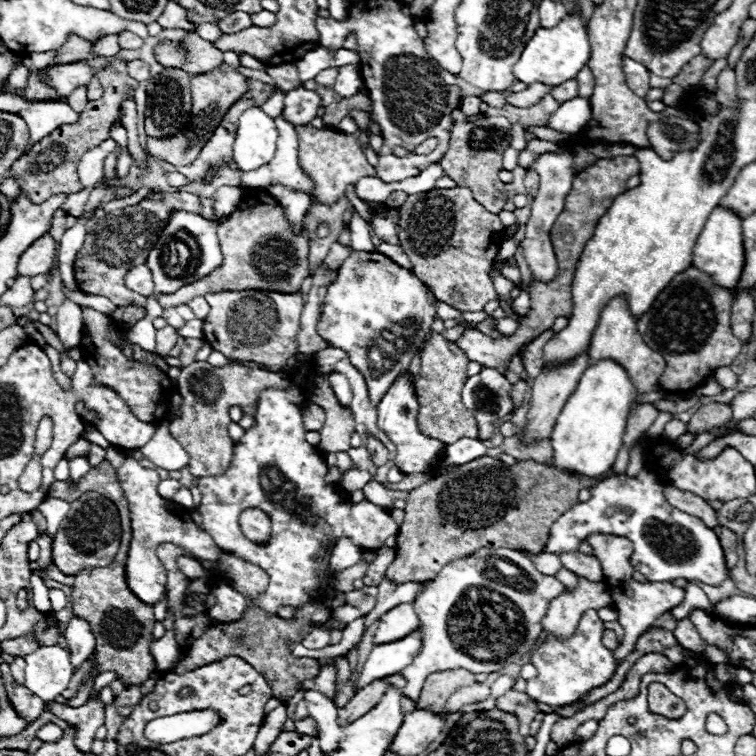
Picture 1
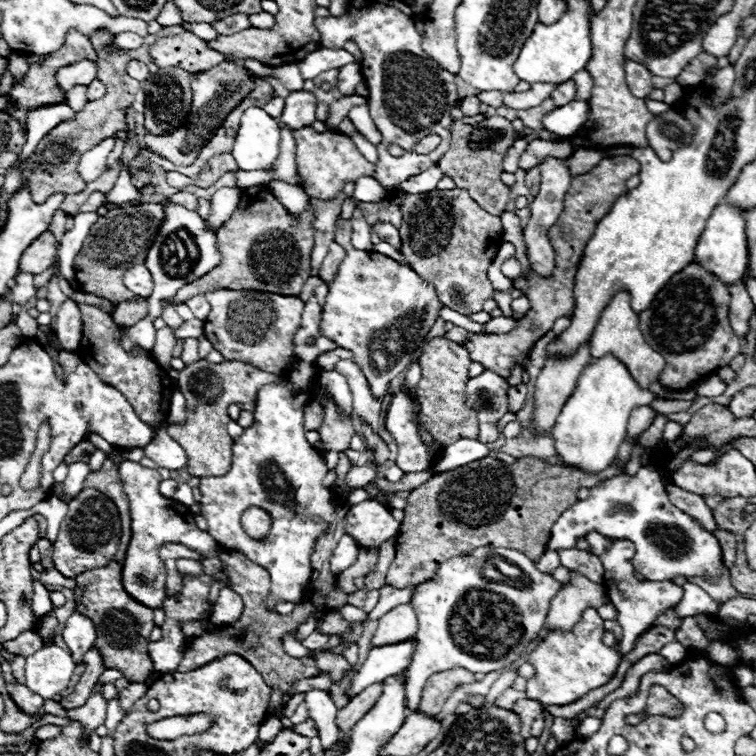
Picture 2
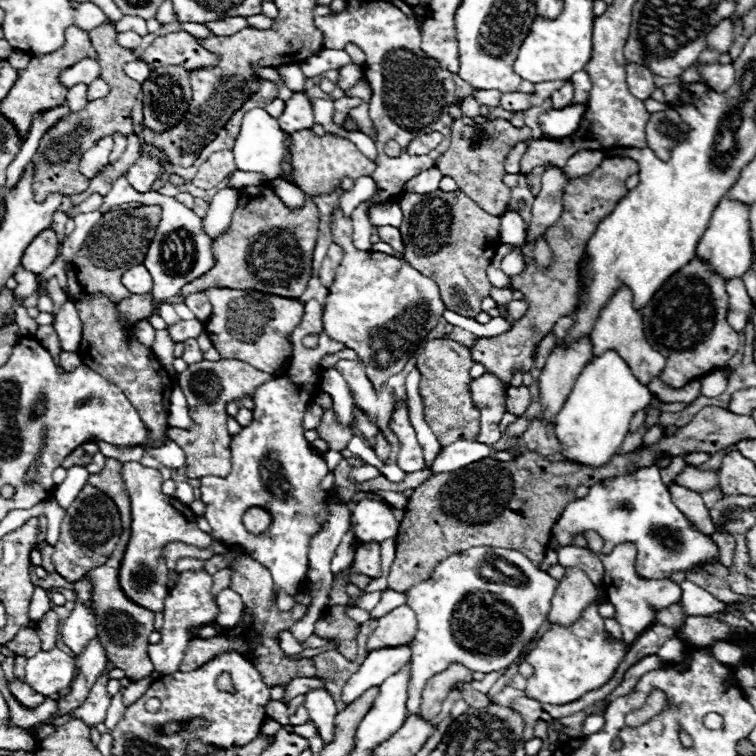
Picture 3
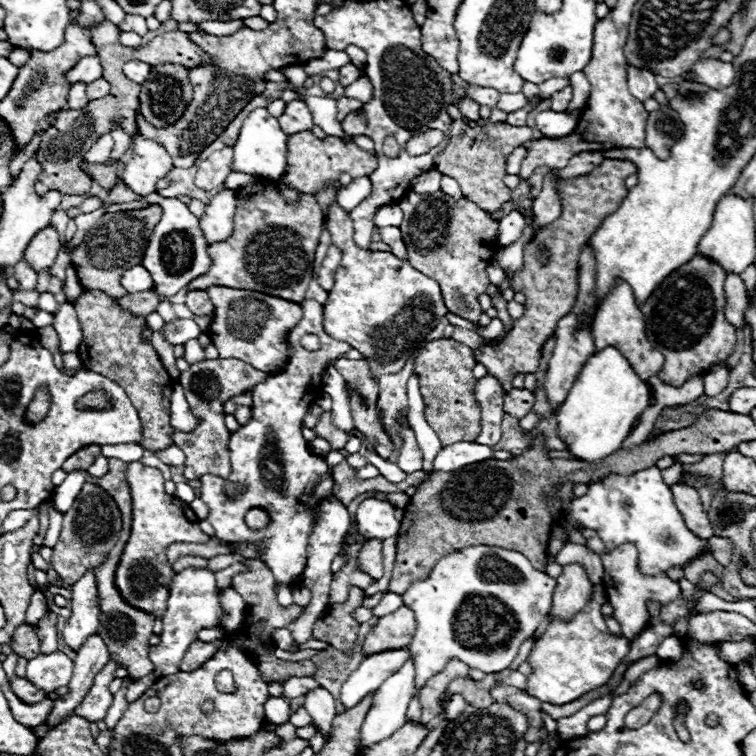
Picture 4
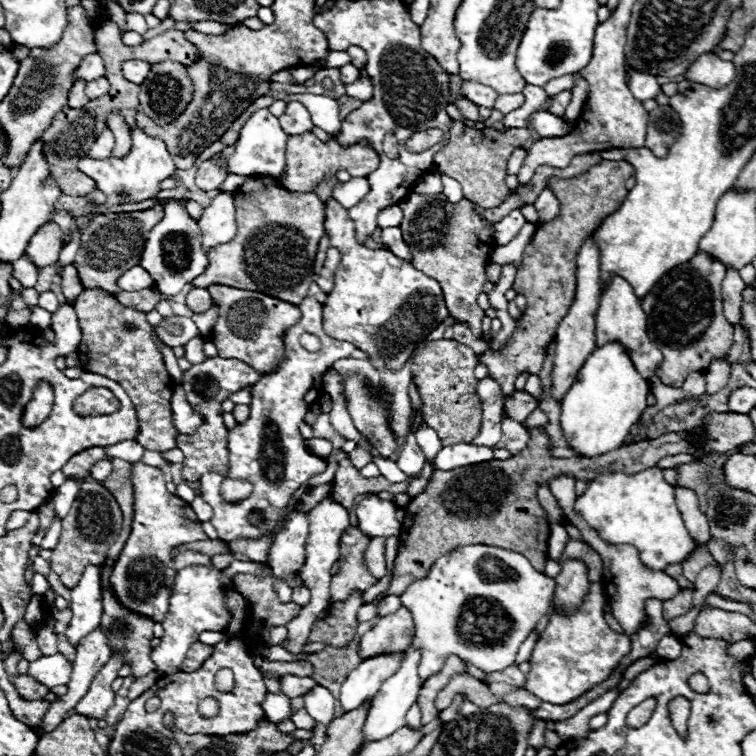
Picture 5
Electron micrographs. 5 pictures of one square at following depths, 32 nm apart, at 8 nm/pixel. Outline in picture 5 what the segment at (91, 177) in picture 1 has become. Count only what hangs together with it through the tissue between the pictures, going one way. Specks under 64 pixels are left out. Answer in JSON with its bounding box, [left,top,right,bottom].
[90,128,114,158]

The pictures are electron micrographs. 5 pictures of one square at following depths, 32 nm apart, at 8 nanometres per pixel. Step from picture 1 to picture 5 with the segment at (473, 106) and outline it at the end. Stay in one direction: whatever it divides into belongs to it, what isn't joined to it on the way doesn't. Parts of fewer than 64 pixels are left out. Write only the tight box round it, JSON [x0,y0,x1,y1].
[452,98,478,122]

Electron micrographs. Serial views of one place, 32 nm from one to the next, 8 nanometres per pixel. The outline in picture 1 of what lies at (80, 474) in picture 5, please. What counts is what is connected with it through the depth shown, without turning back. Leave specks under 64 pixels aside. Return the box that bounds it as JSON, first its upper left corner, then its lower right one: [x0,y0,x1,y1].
[66,438,90,460]

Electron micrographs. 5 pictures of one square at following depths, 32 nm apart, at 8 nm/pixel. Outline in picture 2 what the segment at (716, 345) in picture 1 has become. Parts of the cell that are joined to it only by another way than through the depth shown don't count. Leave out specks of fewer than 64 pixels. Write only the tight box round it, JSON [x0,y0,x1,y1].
[640,262,740,390]

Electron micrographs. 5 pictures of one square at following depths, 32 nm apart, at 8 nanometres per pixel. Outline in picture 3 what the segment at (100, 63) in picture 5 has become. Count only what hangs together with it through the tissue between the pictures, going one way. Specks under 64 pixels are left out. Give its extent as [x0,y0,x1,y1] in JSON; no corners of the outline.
[60,58,100,88]

